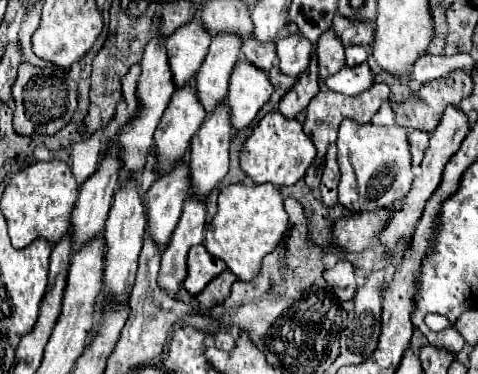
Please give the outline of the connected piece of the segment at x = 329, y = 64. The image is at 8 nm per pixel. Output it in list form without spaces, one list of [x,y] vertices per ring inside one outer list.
[[[328,28],[316,42],[316,56],[320,66],[320,80],[340,72],[344,66],[344,46],[338,40],[334,28]]]

